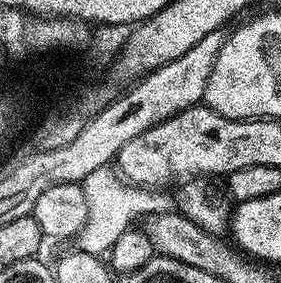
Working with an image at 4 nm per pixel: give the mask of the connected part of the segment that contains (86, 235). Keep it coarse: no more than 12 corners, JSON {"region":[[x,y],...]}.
{"region":[[111,166],[82,180],[80,252],[106,255],[146,216],[176,211],[170,191],[130,185]]}

